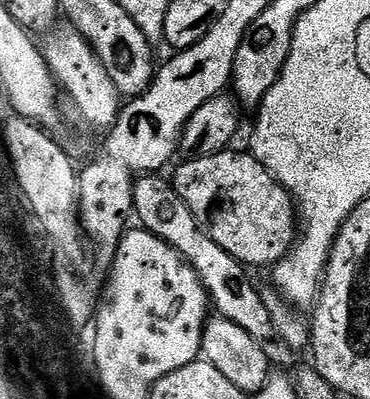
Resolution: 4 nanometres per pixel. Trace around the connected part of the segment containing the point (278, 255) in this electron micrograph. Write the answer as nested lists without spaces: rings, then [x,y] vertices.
[[[224,150],[211,156],[187,158],[175,172],[175,193],[193,210],[197,222],[237,262],[248,269],[280,264],[295,247],[297,209],[291,194],[275,183],[273,174],[250,151]]]

